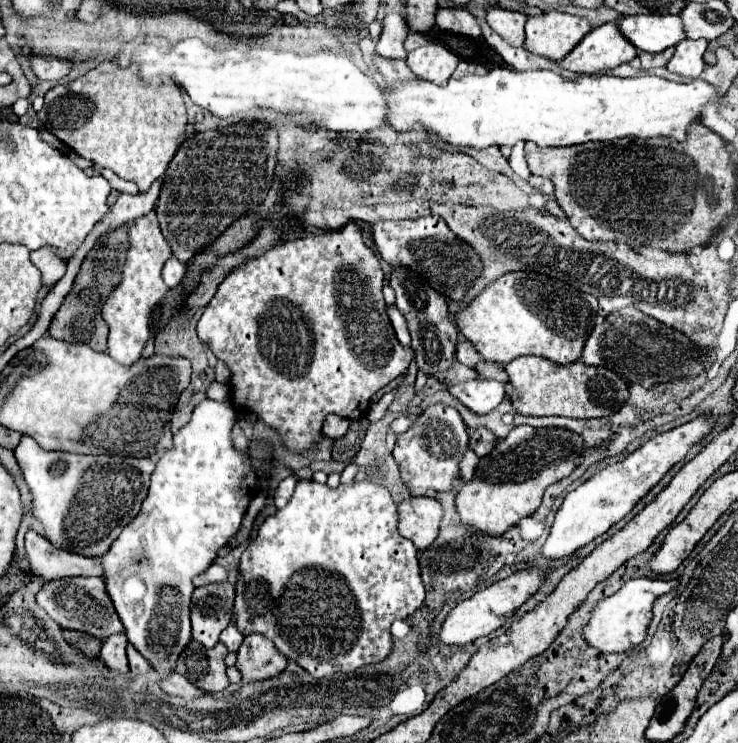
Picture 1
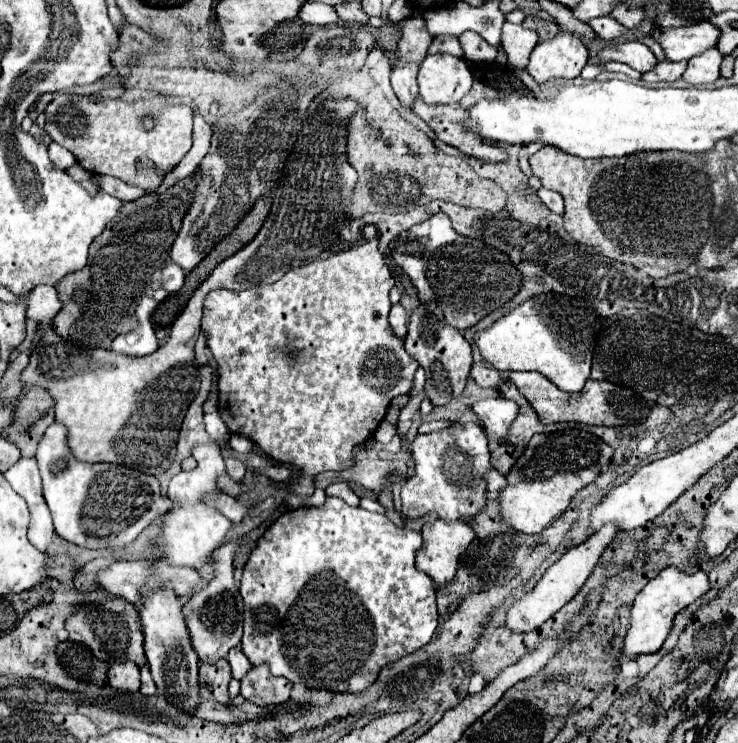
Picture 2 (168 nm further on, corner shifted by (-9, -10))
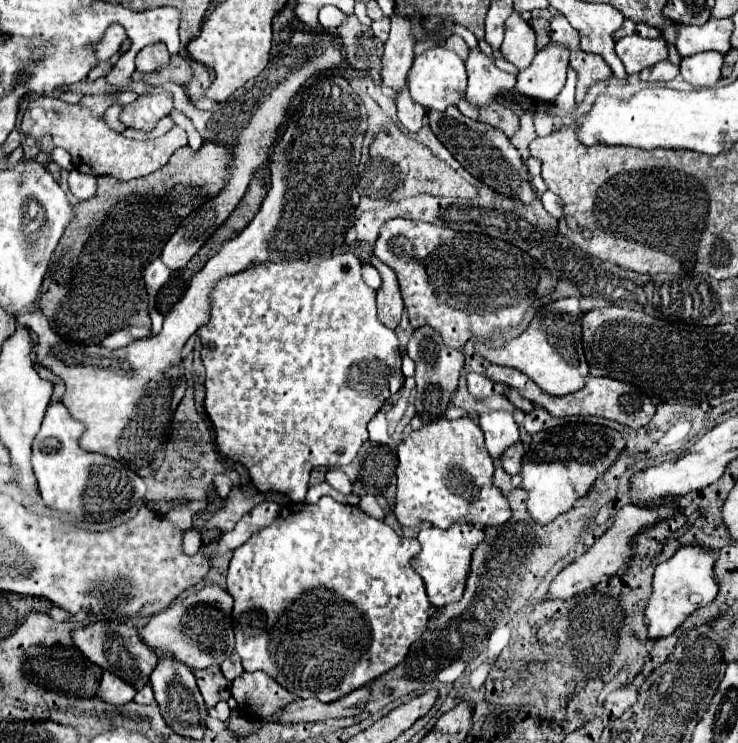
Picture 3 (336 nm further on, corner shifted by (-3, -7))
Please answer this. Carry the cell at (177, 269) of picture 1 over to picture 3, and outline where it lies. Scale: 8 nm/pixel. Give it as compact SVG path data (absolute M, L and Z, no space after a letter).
M154 259L154 261L146 267L146 271L144 271L144 281L146 281L148 287L160 289L160 287L168 281L170 273L172 273L172 271L170 271L160 259Z

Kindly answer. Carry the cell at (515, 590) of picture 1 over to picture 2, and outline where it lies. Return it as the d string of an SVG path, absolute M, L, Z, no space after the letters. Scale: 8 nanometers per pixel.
M614 522L612 524L604 524L600 528L600 532L596 532L594 536L590 536L586 542L570 548L556 564L552 564L546 570L546 574L542 576L542 580L536 584L536 588L532 592L524 594L520 602L516 602L514 606L510 606L508 618L506 618L506 628L510 632L530 632L530 630L542 626L552 614L556 614L566 602L570 602L580 592L580 588L588 580L590 572L598 564L598 558L614 542L616 536L618 536L618 526Z

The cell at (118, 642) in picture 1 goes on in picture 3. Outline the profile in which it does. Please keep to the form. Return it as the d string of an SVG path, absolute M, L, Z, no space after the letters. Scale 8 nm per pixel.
M104 671L100 687L98 687L100 699L104 699L106 703L112 703L112 705L122 705L122 703L132 701L134 695L136 695L136 689L130 683L120 681L120 677L116 677L114 673Z

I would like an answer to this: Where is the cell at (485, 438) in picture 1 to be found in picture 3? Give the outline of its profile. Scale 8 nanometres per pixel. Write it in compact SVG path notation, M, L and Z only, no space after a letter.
M514 443L512 447L508 447L502 453L500 465L504 467L504 471L508 475L516 475L520 471L520 463L522 463L522 455L524 455L524 445L522 443Z

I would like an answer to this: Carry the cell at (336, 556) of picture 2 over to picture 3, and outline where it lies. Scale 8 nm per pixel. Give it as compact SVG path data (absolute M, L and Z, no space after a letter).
M322 497L316 505L294 503L294 507L284 507L272 525L254 533L242 547L238 547L234 551L234 557L232 557L230 569L228 569L228 593L234 597L232 619L234 619L234 633L236 633L236 653L242 659L244 671L248 671L248 673L264 671L270 677L274 677L284 689L294 693L296 697L302 697L302 699L316 697L324 703L330 703L330 701L336 701L336 699L348 695L354 689L364 687L378 675L382 675L388 669L392 669L394 665L398 665L406 657L410 645L416 639L420 639L420 635L426 631L426 625L430 619L430 613L428 613L430 599L426 595L424 581L410 565L410 559L418 551L420 551L420 543L416 539L400 537L384 521L378 521L378 519L366 515L356 505L338 503L332 497Z

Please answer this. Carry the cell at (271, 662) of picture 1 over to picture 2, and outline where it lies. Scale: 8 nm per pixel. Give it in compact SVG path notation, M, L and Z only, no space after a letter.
M254 666L244 680L240 680L242 688L240 694L256 704L256 706L268 706L268 704L284 704L284 700L290 698L292 684L284 678L276 678L268 672L268 666Z

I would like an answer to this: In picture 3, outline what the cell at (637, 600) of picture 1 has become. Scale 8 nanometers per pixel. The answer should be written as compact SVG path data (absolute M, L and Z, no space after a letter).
M682 547L678 549L678 553L674 553L674 557L670 557L670 561L664 561L656 567L652 579L652 593L644 609L648 639L662 639L672 635L690 613L694 613L702 605L712 603L712 599L718 595L718 583L714 579L712 567L714 553L696 547Z

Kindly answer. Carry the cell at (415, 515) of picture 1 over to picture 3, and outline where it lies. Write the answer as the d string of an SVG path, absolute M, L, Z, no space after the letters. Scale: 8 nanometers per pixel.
M454 523L448 529L424 527L420 531L418 541L422 545L422 551L414 557L412 565L416 573L422 577L434 607L444 607L462 597L462 591L466 587L466 577L470 571L470 555L482 539L484 539L484 529L474 525L460 525L460 523Z

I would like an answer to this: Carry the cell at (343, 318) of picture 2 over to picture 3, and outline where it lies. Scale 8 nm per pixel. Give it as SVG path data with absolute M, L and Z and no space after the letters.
M339 253L333 254L331 257L314 256L310 258L310 261L286 261L286 263L266 263L262 267L252 267L252 269L246 269L242 273L236 273L236 275L230 275L230 277L224 277L222 281L218 281L218 285L214 285L212 293L210 293L210 321L198 329L198 337L202 341L202 363L206 367L206 413L216 429L216 443L218 443L218 449L220 453L224 453L226 457L234 459L234 461L240 461L242 465L248 467L250 471L250 477L252 477L252 483L262 491L278 491L278 493L284 493L288 495L292 501L296 503L302 503L304 497L306 497L306 491L308 491L308 477L310 477L310 471L314 467L342 467L342 465L348 465L354 461L354 457L358 455L360 447L368 441L368 431L366 431L366 425L368 421L378 413L378 409L384 405L386 399L390 399L394 393L400 391L400 387L404 385L404 375L402 375L402 355L400 355L400 349L398 349L398 337L392 329L388 329L386 325L382 325L378 321L378 315L376 315L376 289L368 287L362 279L362 261L354 255L354 253Z

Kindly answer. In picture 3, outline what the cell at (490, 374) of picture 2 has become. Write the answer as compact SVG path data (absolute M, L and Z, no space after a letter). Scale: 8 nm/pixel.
M466 373L466 379L468 379L468 391L474 395L474 397L488 397L492 393L498 393L502 395L506 391L506 385L502 383L494 383L490 381L484 373Z

